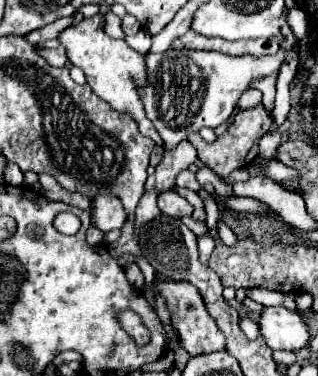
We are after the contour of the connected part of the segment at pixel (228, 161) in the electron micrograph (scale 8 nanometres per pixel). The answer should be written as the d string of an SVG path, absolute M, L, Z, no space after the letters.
M256 105L254 109L244 109L244 111L236 113L234 123L230 125L230 129L226 133L222 133L218 137L216 143L208 145L200 137L200 133L188 135L188 141L198 149L198 159L204 165L208 165L210 169L214 169L220 177L228 177L232 171L236 171L240 167L246 167L246 165L250 165L256 159L256 155L258 155L258 141L268 133L270 125L272 125L270 113L264 109L264 105Z

